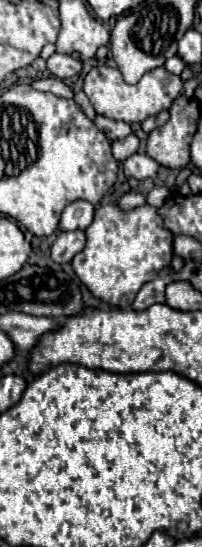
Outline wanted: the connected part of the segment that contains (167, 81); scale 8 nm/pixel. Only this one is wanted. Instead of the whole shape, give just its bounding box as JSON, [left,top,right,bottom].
[84,64,182,124]

